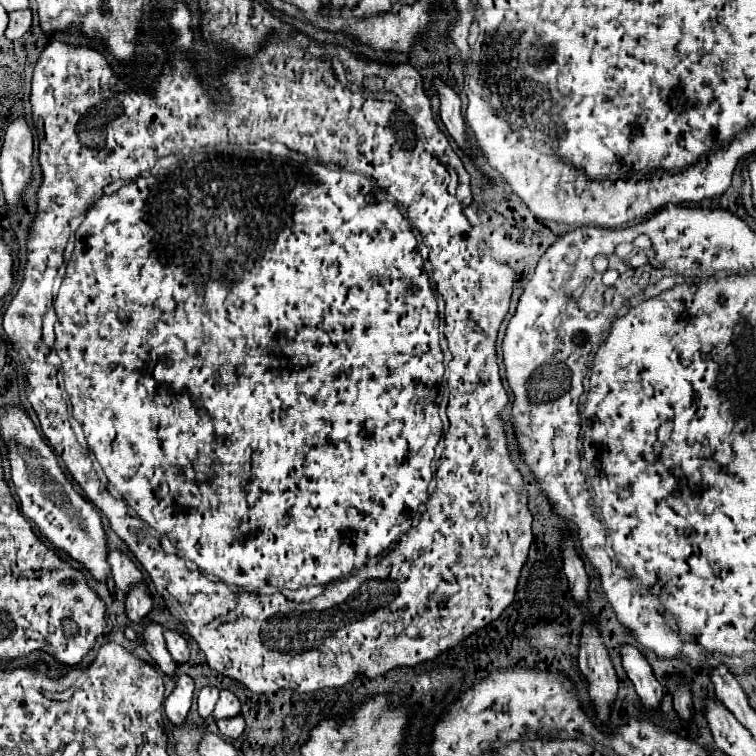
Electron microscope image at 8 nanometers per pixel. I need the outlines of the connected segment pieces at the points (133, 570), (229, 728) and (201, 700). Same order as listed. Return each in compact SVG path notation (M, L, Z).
M114 550L108 554L108 562L112 566L112 578L114 578L114 584L124 592L128 594L128 590L134 586L134 584L142 584L144 582L144 576L142 572L136 568L136 564L124 556L120 550Z
M238 716L238 718L232 718L232 720L218 720L218 730L220 730L222 736L236 740L244 732L244 718Z
M214 686L202 688L200 694L198 694L198 714L200 714L200 718L204 718L204 720L210 718L216 702L218 702L218 688L214 688Z

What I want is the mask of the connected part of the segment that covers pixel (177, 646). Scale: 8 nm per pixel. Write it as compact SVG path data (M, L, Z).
M164 630L164 638L166 638L166 646L168 646L168 652L172 654L174 662L176 662L176 664L188 662L190 650L188 650L188 646L186 646L186 640L184 640L180 634L172 632L172 630Z

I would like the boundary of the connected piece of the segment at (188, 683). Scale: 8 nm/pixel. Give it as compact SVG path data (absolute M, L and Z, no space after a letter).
M180 674L178 680L176 680L174 692L164 702L164 712L174 726L184 724L184 720L188 716L188 710L190 710L190 704L192 704L192 696L194 696L192 678L188 678L186 674Z

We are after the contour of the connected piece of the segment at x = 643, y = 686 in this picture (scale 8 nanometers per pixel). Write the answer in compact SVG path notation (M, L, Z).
M622 644L620 654L622 654L622 666L624 666L628 678L632 680L642 704L646 708L658 706L662 700L662 686L654 678L648 660L640 654L640 650L636 646L630 646L630 644Z

